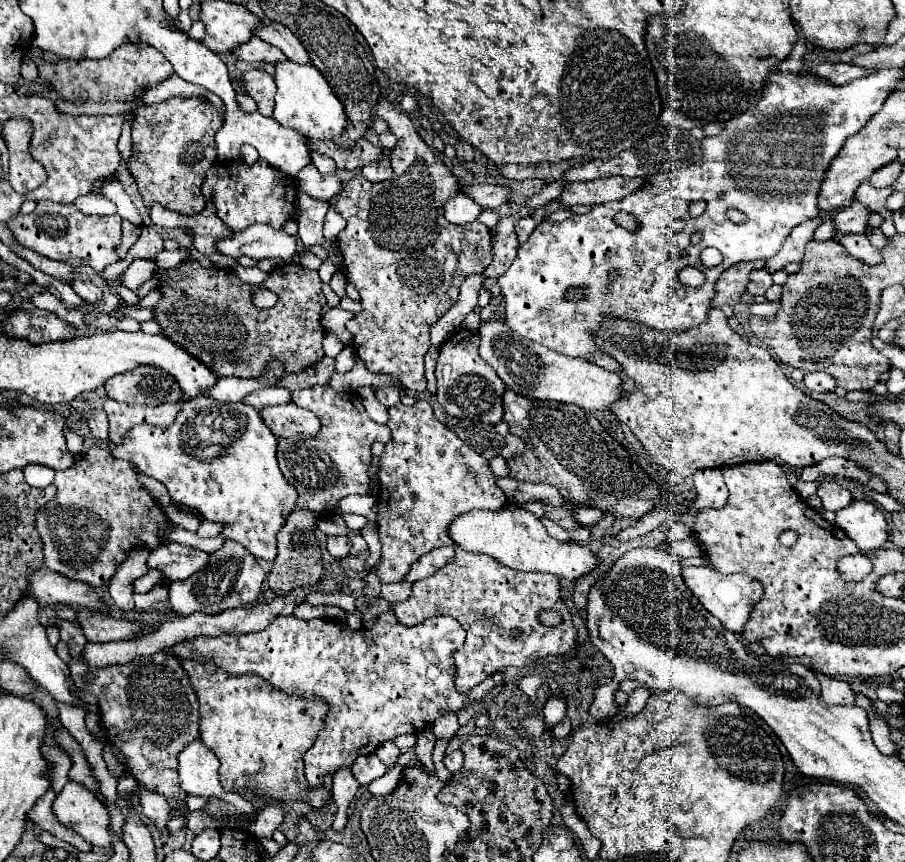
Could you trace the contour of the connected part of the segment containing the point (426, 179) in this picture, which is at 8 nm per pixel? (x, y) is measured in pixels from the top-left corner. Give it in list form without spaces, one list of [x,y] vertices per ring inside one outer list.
[[[387,99],[379,101],[377,115],[389,123],[391,133],[397,137],[397,147],[391,151],[393,177],[381,183],[369,183],[363,177],[355,177],[345,183],[333,203],[335,211],[347,221],[347,227],[339,233],[337,241],[345,257],[345,275],[359,291],[363,305],[361,313],[347,321],[347,331],[353,335],[353,347],[369,371],[395,375],[409,391],[425,391],[423,355],[431,345],[429,329],[455,305],[463,279],[473,273],[483,273],[489,267],[493,259],[491,231],[483,223],[453,225],[445,219],[443,205],[459,191],[457,179],[433,149],[425,145],[409,115],[395,111]]]

